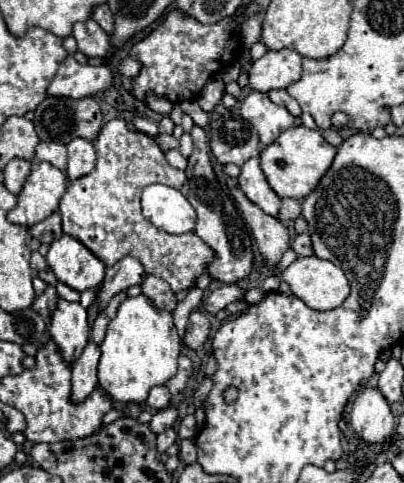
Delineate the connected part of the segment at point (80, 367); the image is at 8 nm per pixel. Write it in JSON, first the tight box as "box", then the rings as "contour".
{"box":[71,341,101,403],"contour":[[[87,341],[81,357],[71,365],[73,369],[73,395],[71,399],[77,403],[77,401],[83,401],[95,387],[97,387],[97,363],[99,363],[99,357],[101,357],[101,349],[95,341]]]}

